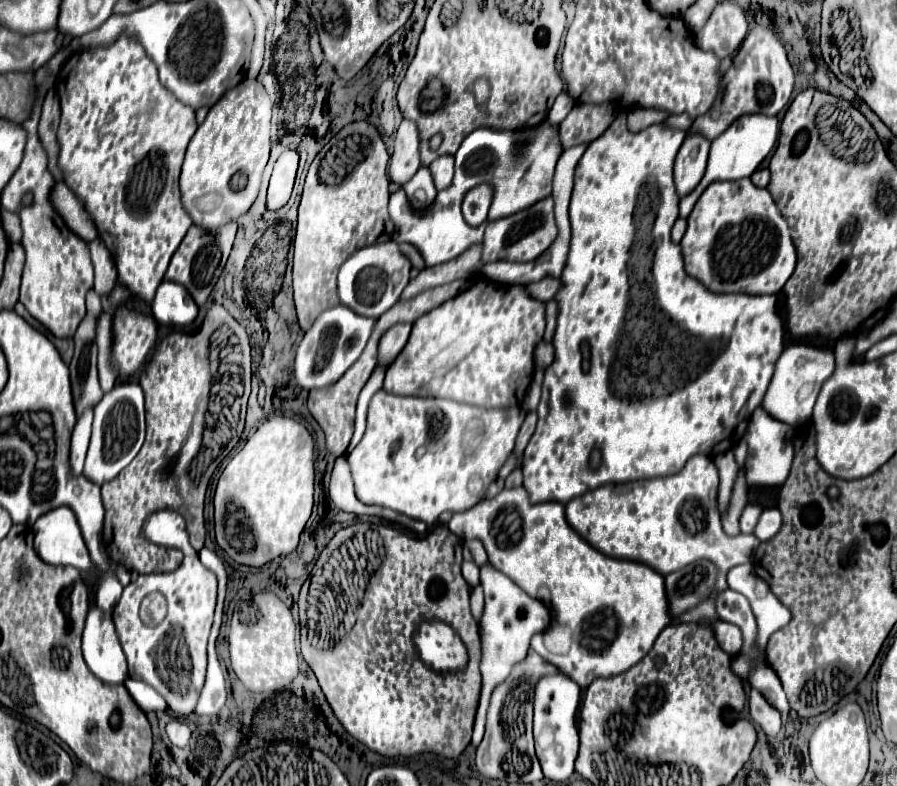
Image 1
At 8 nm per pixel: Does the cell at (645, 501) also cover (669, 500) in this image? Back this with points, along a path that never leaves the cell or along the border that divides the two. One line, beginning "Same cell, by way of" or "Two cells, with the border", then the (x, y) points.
Same cell, by way of (657, 496)

